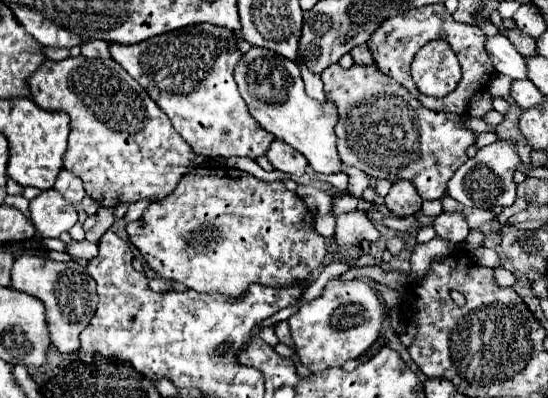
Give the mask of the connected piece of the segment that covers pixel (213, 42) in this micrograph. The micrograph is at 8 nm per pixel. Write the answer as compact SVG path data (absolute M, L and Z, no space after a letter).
M195 24L153 36L135 46L111 44L111 58L143 84L195 154L205 158L257 158L263 156L275 140L273 134L267 134L255 118L251 118L233 80L235 66L243 58L233 30L215 24Z

